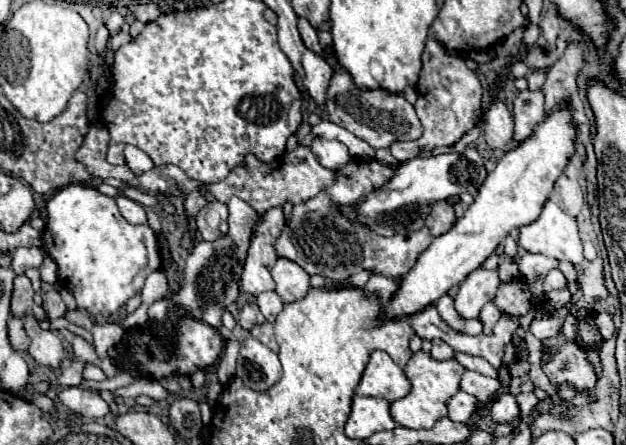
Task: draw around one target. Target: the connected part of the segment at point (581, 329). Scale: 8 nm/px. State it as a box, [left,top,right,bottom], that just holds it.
[578,317,602,347]

